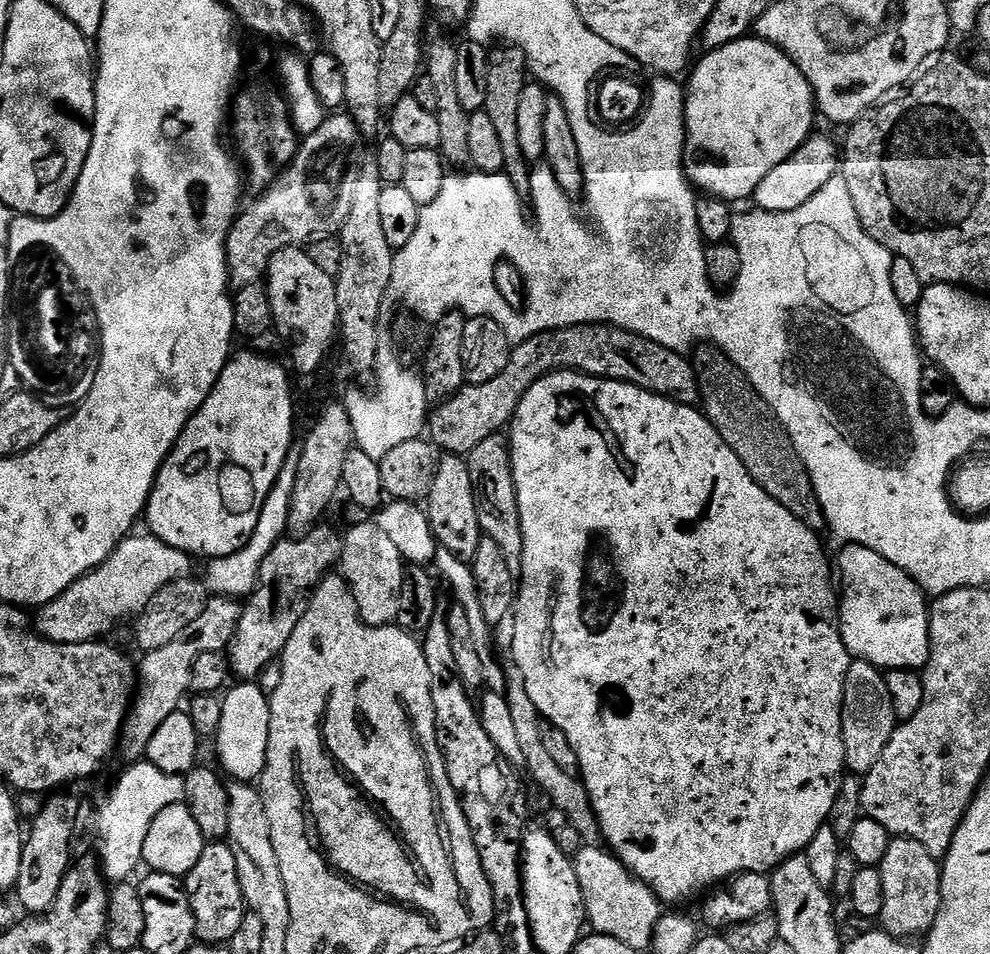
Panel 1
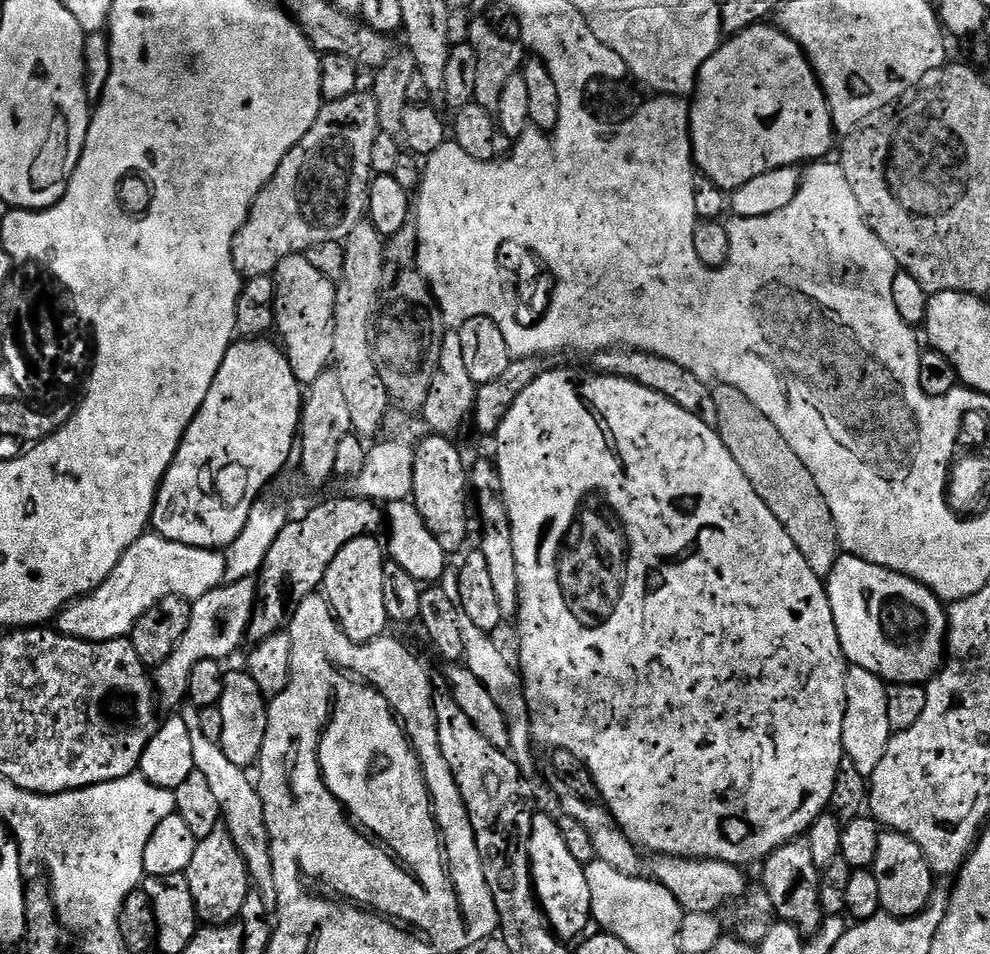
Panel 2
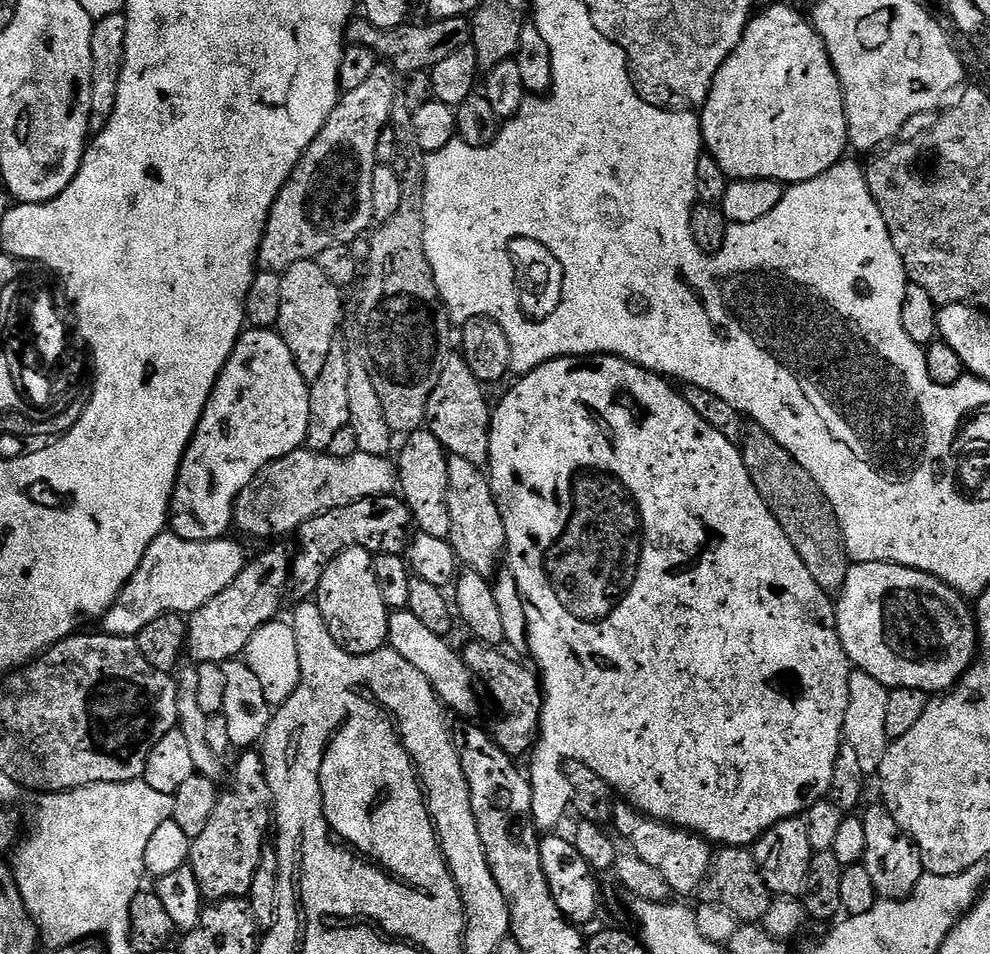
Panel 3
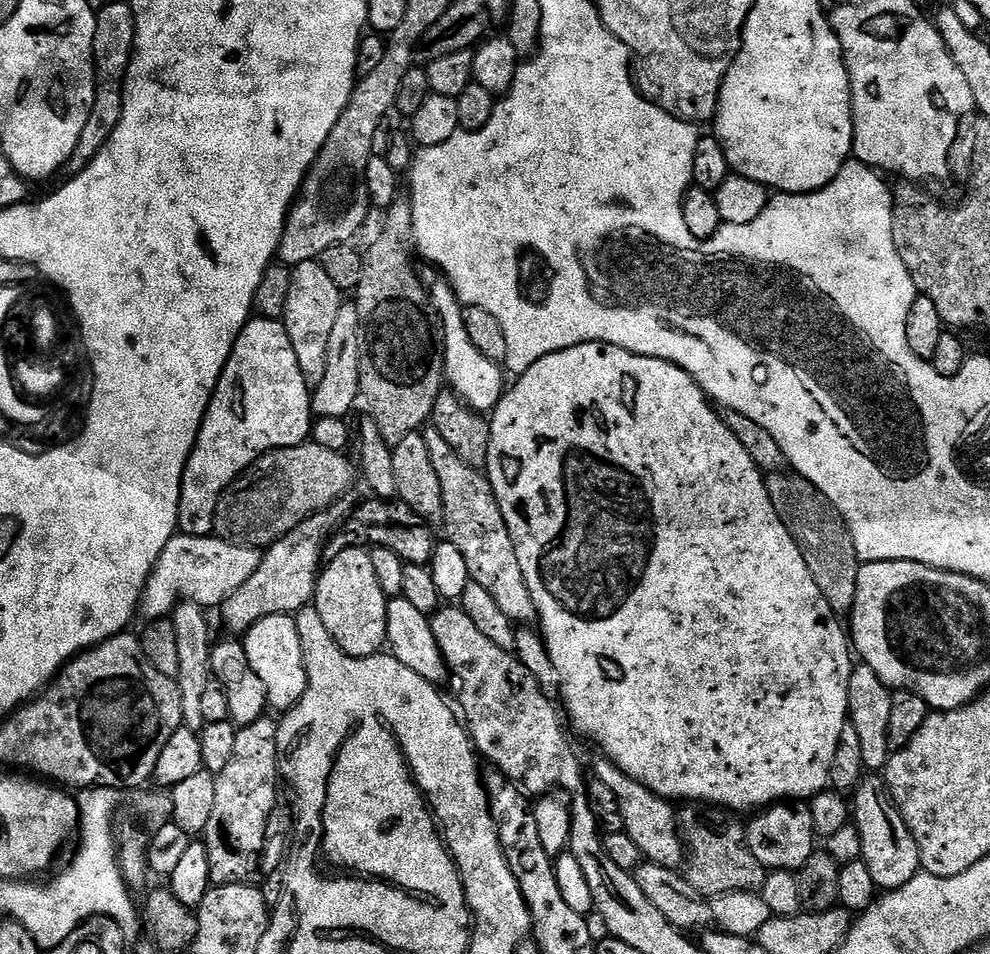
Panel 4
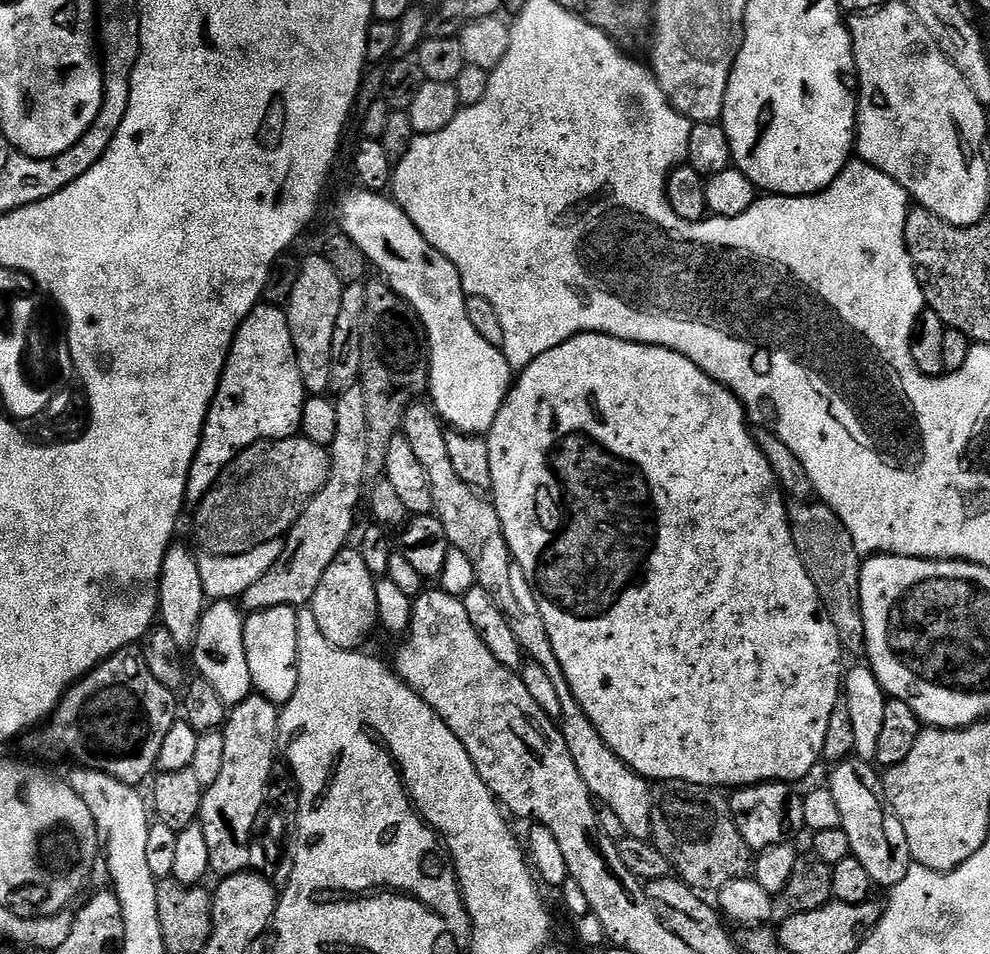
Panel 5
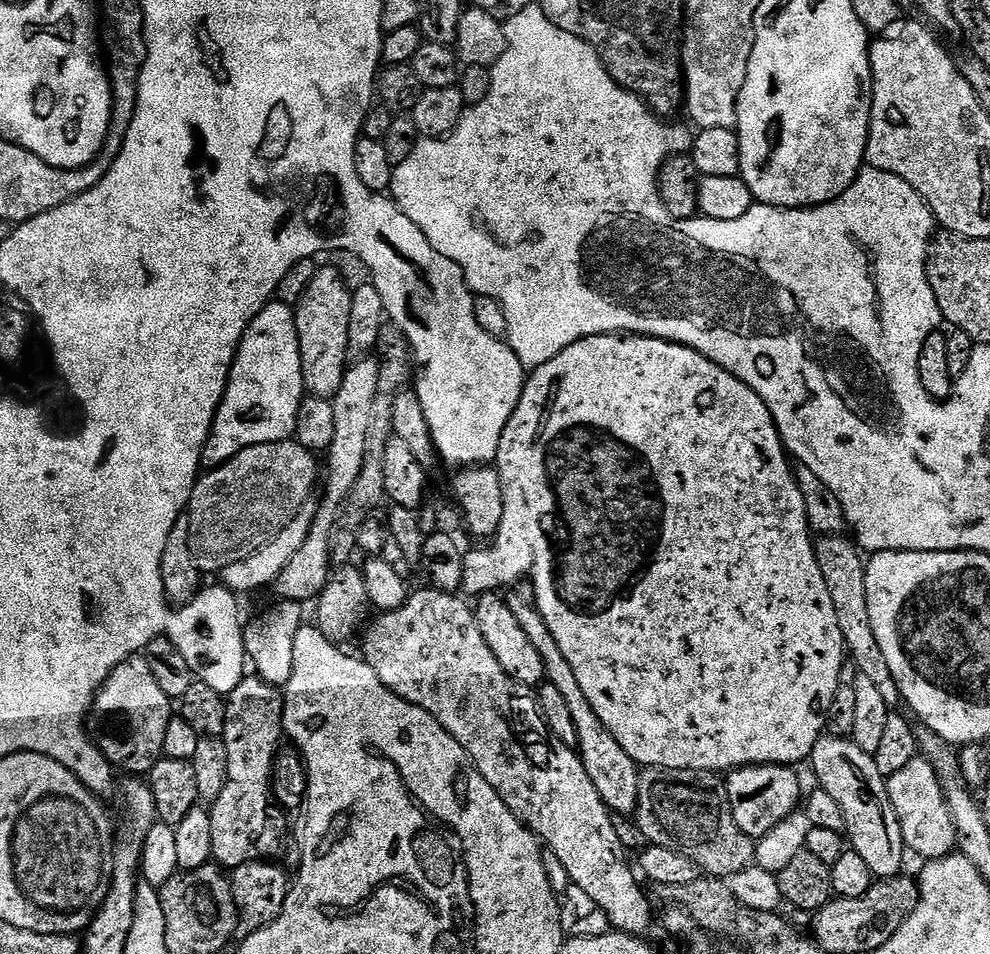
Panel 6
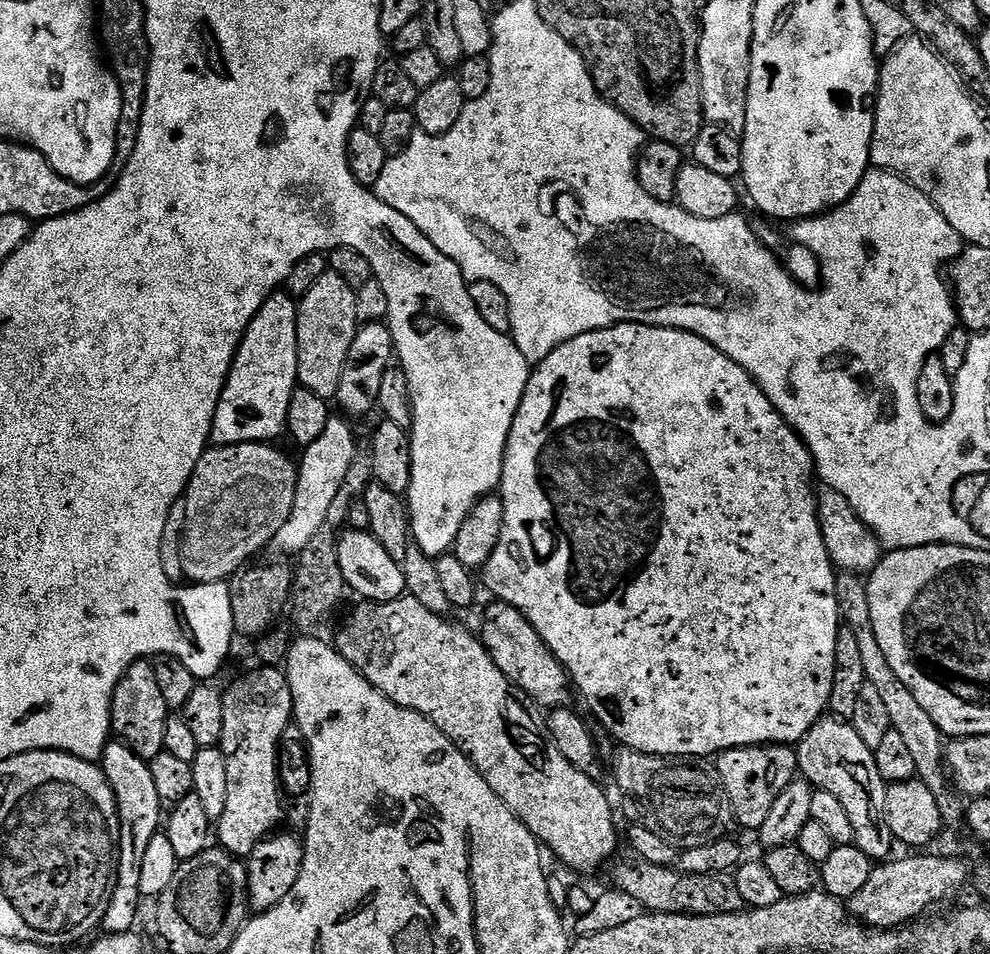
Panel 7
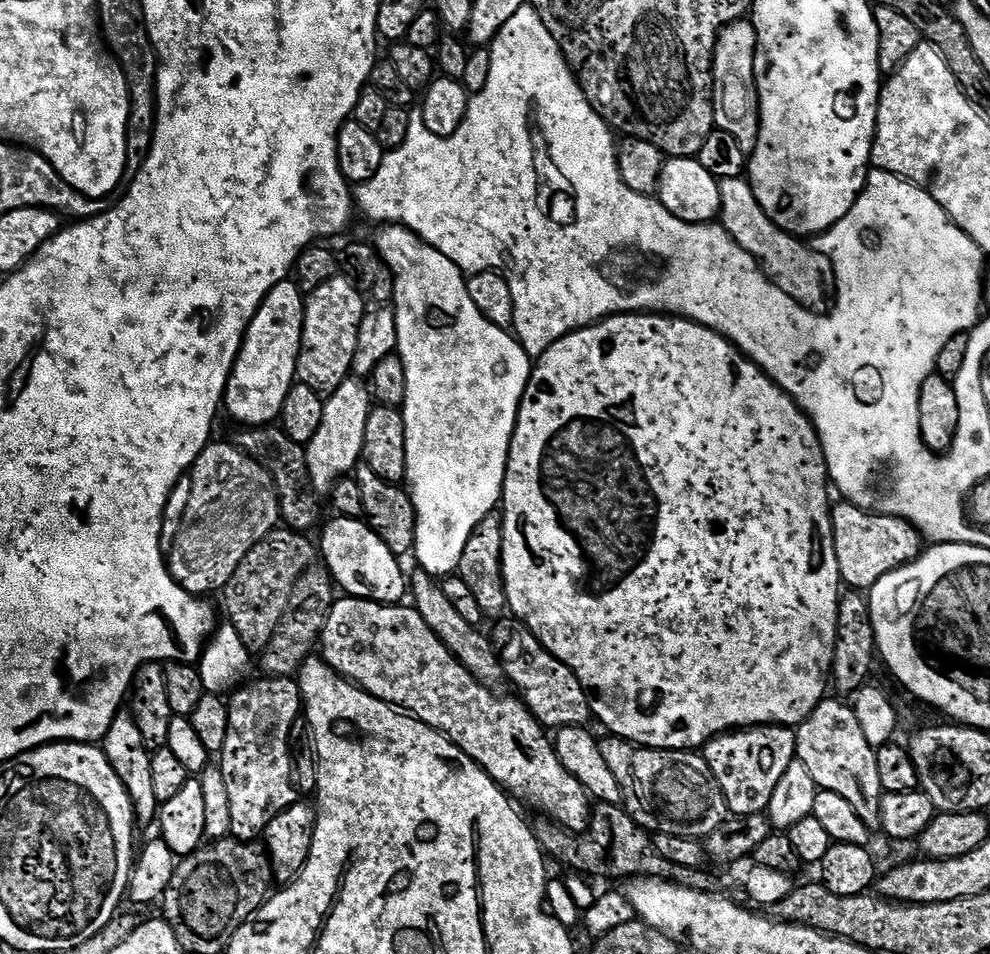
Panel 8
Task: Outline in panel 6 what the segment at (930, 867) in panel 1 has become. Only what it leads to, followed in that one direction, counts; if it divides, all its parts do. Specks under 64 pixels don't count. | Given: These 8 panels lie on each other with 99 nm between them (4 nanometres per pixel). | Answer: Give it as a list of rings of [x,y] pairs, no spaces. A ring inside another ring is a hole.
[[[823,735],[814,746],[810,757],[815,783],[826,794],[834,797],[842,809],[844,832],[851,851],[857,852],[866,866],[870,866],[873,877],[887,878],[901,875],[906,857],[902,830],[890,802],[887,779],[878,774],[872,753],[864,752],[851,739],[843,736]]]

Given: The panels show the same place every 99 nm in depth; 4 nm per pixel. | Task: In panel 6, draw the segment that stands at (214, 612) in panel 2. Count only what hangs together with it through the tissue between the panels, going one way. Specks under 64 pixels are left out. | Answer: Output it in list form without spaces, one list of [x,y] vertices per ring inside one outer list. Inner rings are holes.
[[[356,358],[344,369],[342,386],[338,386],[338,394],[332,397],[334,406],[334,442],[330,442],[326,453],[328,459],[328,477],[323,477],[324,501],[319,501],[316,517],[310,526],[306,542],[294,554],[288,565],[278,574],[274,591],[280,600],[296,600],[299,602],[315,601],[320,591],[328,585],[332,563],[332,542],[336,529],[336,517],[340,515],[340,505],[344,497],[354,490],[354,481],[362,470],[362,458],[366,452],[366,430],[370,430],[370,418],[374,410],[374,398],[378,396],[378,378],[380,364],[374,358]]]

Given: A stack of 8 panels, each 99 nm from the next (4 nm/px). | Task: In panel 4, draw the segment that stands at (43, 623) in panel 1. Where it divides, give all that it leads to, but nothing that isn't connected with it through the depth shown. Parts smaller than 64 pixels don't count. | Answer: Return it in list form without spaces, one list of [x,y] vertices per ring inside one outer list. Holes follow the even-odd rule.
[[[177,534],[162,550],[154,570],[144,587],[138,609],[145,621],[163,620],[177,604],[193,600],[197,606],[205,610],[219,609],[221,604],[244,585],[249,578],[254,578],[254,570],[258,570],[261,553],[255,548],[234,546],[225,540],[219,540],[215,534],[211,536],[186,536]]]

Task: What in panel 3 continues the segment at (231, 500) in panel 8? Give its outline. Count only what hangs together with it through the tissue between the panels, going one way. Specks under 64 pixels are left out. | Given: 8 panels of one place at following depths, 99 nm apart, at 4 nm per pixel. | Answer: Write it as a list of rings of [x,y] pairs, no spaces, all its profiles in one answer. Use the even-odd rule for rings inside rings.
[[[297,450],[273,460],[242,490],[232,511],[235,531],[248,536],[284,538],[307,520],[366,498],[395,493],[398,477],[388,456],[356,452],[350,458],[334,458],[323,452]]]

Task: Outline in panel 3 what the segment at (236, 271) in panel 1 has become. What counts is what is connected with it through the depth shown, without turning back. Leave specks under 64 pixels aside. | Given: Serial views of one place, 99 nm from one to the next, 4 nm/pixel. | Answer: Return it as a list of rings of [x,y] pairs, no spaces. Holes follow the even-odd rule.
[[[377,62],[363,86],[358,86],[355,90],[341,95],[330,118],[326,118],[326,126],[322,126],[322,130],[318,130],[318,138],[314,138],[314,142],[310,142],[310,146],[294,166],[290,178],[282,186],[282,190],[270,210],[264,237],[256,255],[259,271],[282,274],[287,268],[294,266],[294,262],[315,260],[318,254],[322,254],[322,250],[327,250],[330,246],[351,245],[373,227],[374,170],[378,166],[375,151],[378,136],[382,134],[384,128],[389,127],[392,119],[392,107],[397,98],[398,74],[387,62]]]

